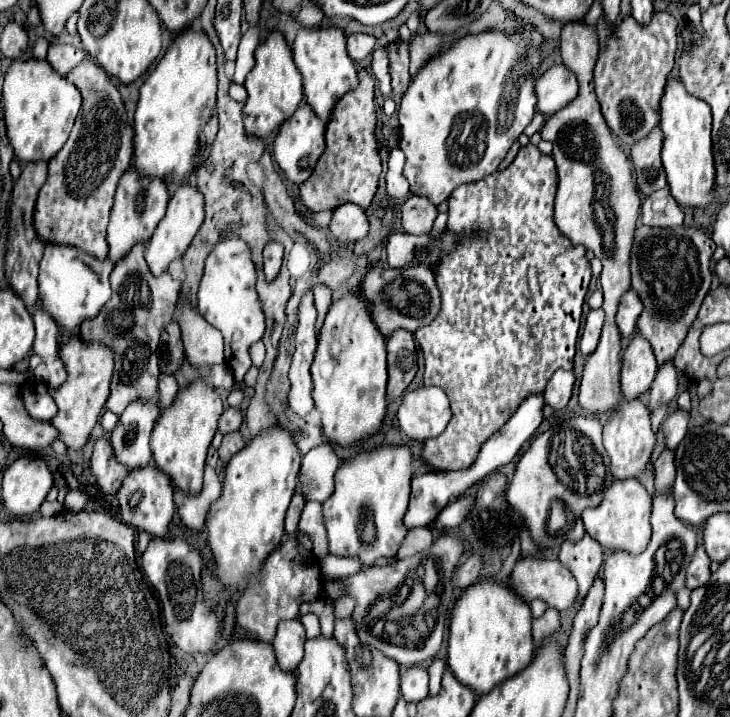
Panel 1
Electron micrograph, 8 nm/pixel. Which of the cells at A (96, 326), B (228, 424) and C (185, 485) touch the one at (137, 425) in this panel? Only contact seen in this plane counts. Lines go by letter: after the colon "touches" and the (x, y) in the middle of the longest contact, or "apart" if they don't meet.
A: touches (135, 401)
B: apart
C: touches (151, 435)

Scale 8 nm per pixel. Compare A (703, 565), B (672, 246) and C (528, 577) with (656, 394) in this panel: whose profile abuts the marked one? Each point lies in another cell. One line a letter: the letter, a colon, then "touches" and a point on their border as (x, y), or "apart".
A: apart
B: touches (665, 362)
C: apart

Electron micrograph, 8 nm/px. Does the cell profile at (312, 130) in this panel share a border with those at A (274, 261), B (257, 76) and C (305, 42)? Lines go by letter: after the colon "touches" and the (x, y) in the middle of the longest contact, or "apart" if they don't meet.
A: apart
B: touches (290, 116)
C: touches (314, 112)

